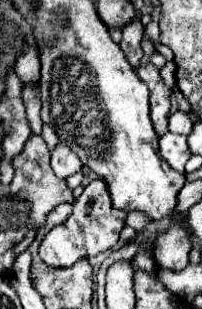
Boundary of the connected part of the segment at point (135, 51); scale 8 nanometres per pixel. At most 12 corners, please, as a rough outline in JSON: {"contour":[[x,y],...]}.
{"contour":[[140,22],[122,30],[120,48],[130,66],[136,70],[142,60]]}

